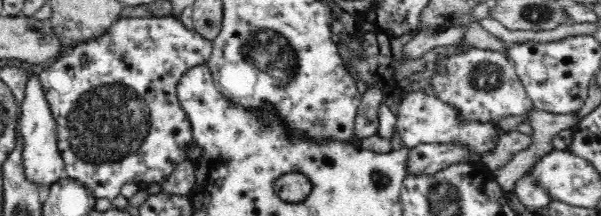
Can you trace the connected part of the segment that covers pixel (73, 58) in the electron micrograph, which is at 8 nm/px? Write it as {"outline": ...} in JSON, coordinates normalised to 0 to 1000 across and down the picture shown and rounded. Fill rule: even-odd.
{"outline":[[[276,74],[276,83],[200,83],[193,93],[170,167],[143,194],[143,204],[120,204],[120,231],[113,231],[100,278],[83,296],[80,324],[63,343],[63,380],[70,398],[70,426],[77,444],[77,472],[83,491],[83,519],[93,565],[93,648],[97,648],[97,704],[110,759],[110,806],[116,833],[126,833],[140,852],[156,917],[183,917],[190,926],[196,898],[203,898],[206,852],[230,852],[240,861],[246,843],[273,843],[280,806],[293,778],[293,759],[306,750],[306,694],[303,676],[319,676],[323,667],[323,620],[319,620],[319,565],[313,556],[309,519],[300,491],[296,463],[296,389],[309,333],[316,333],[326,306],[346,296],[353,259],[356,194],[336,176],[333,157],[319,148],[309,130],[309,111],[300,93],[300,74]]]}

